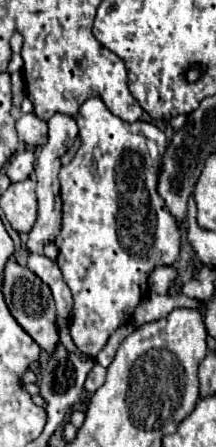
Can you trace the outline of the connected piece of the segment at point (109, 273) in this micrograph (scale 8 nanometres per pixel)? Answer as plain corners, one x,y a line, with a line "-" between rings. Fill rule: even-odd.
89,97
77,117
81,147
69,165
59,171
61,199
63,199
63,225
55,239
59,247
57,265
63,273
65,283
71,287
75,305
71,317
71,337
75,345
87,355
95,357
107,343
109,335
119,327
129,323
135,307
147,295
147,277
159,265
171,265
179,257
179,227
163,199
157,195
157,165
147,157
147,149
152,157
160,157
158,147
165,147
165,133
153,123
135,121
125,123
113,115
101,97

